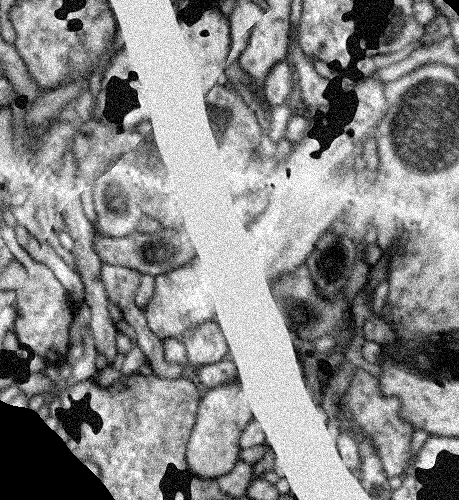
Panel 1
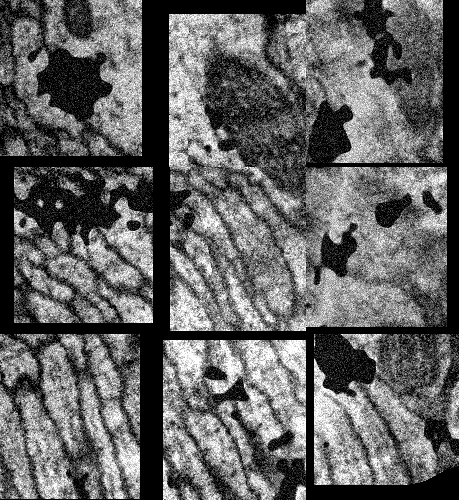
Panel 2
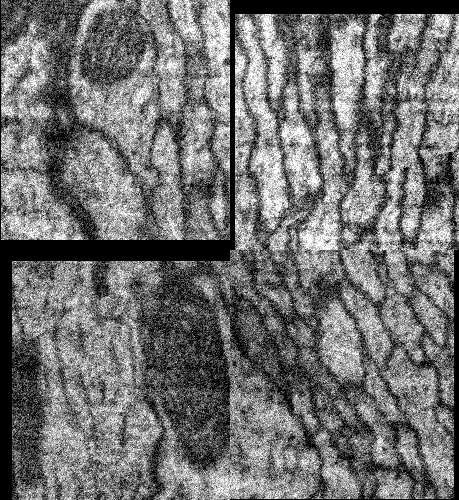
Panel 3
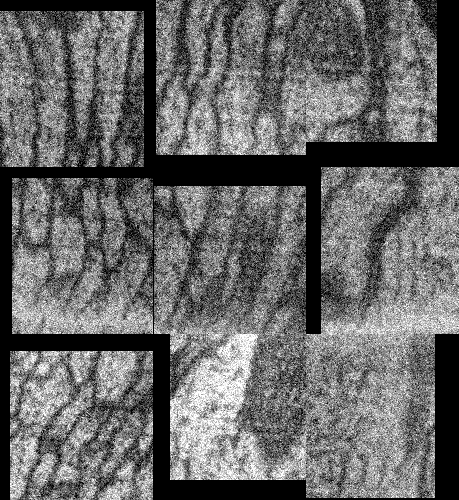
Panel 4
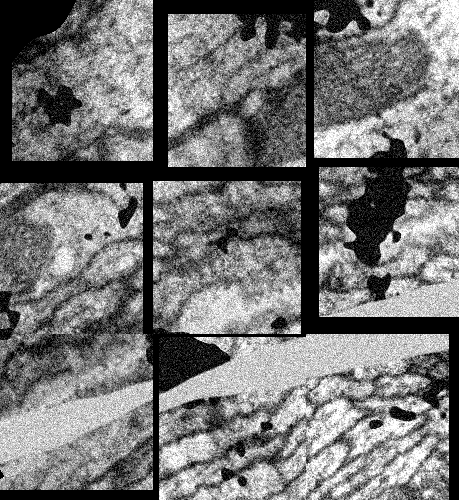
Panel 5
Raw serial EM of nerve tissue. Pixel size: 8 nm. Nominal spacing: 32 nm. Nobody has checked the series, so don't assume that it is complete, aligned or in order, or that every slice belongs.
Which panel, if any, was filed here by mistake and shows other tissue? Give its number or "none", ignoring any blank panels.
1

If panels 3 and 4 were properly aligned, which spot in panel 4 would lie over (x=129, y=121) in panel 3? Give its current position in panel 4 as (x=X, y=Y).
(x=310, y=107)

